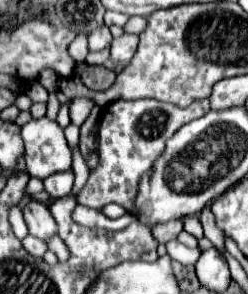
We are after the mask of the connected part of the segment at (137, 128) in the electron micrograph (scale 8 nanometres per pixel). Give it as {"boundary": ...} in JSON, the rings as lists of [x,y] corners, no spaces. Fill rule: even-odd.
{"boundary":[[[155,99],[109,103],[103,109],[99,125],[99,165],[91,171],[85,187],[77,193],[77,203],[91,209],[119,203],[131,213],[135,209],[139,177],[143,177],[143,173],[151,169],[159,153],[163,153],[167,139],[171,139],[181,125],[203,117],[209,109],[209,99],[195,101],[187,109],[159,103]]]}

